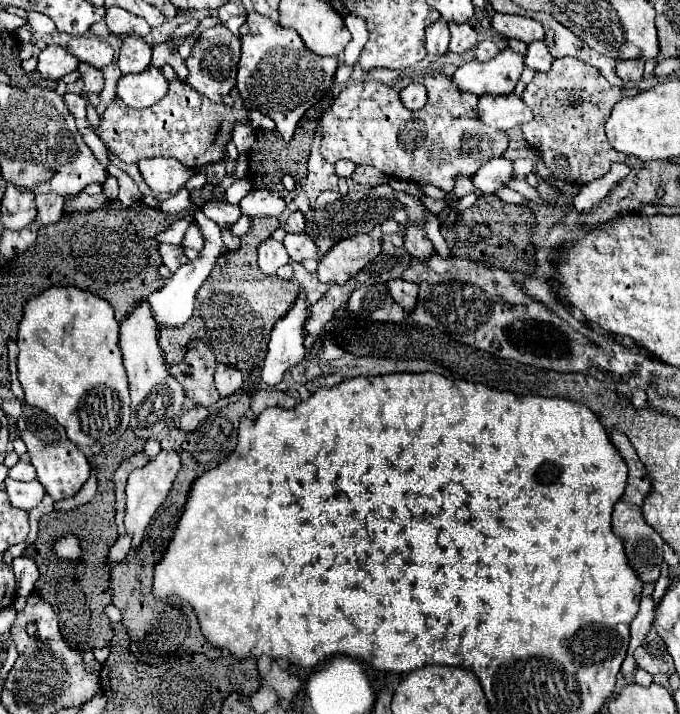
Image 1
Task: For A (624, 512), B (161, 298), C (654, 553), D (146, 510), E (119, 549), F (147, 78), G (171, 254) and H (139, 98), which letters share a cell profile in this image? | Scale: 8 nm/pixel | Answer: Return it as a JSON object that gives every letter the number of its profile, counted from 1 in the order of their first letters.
{"A":1,"B":2,"C":1,"D":3,"E":4,"F":5,"G":6,"H":5}

